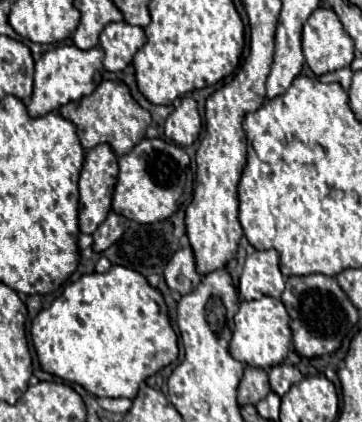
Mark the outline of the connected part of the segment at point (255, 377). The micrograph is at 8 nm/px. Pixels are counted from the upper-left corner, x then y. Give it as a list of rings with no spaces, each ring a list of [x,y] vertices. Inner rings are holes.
[[[246,367],[244,377],[238,387],[238,403],[248,405],[248,403],[258,403],[270,393],[270,383],[268,383],[268,373],[264,369],[256,367]]]

